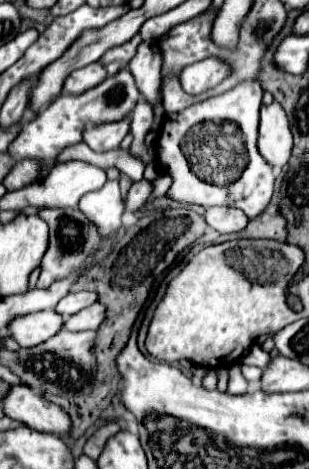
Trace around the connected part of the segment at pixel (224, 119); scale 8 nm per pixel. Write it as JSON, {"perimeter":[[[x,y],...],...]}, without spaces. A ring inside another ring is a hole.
{"perimeter":[[[247,79],[235,85],[231,91],[221,93],[217,97],[211,97],[203,103],[191,105],[179,113],[167,113],[163,119],[163,125],[159,129],[155,147],[157,147],[157,161],[161,173],[167,173],[173,177],[173,183],[167,191],[167,197],[171,197],[177,203],[187,205],[225,205],[225,207],[237,207],[247,217],[257,217],[271,201],[273,195],[273,167],[261,157],[257,149],[257,125],[259,125],[259,107],[261,107],[263,89],[257,81]],[[235,169],[243,169],[235,181],[213,181],[217,175],[233,175]]]}

